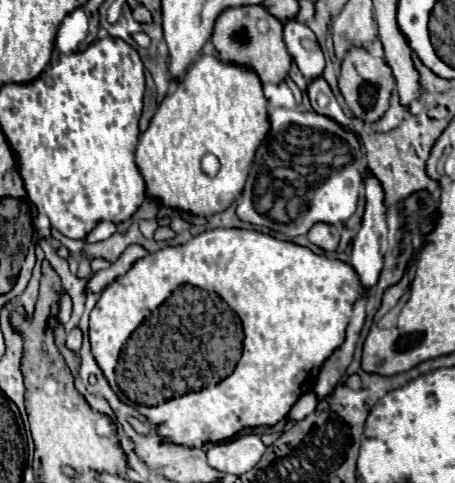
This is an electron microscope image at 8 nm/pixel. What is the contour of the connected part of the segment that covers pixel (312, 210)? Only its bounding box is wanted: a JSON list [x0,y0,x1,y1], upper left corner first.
[238,108,366,238]

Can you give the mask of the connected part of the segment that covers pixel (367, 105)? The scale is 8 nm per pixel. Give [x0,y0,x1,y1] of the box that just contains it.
[338,46,396,122]

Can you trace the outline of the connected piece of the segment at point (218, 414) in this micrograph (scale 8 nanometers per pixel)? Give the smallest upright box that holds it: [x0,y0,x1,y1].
[88,229,362,448]

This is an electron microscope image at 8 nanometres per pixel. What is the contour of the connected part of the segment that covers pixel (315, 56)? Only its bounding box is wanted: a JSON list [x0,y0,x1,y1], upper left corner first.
[284,20,324,82]

